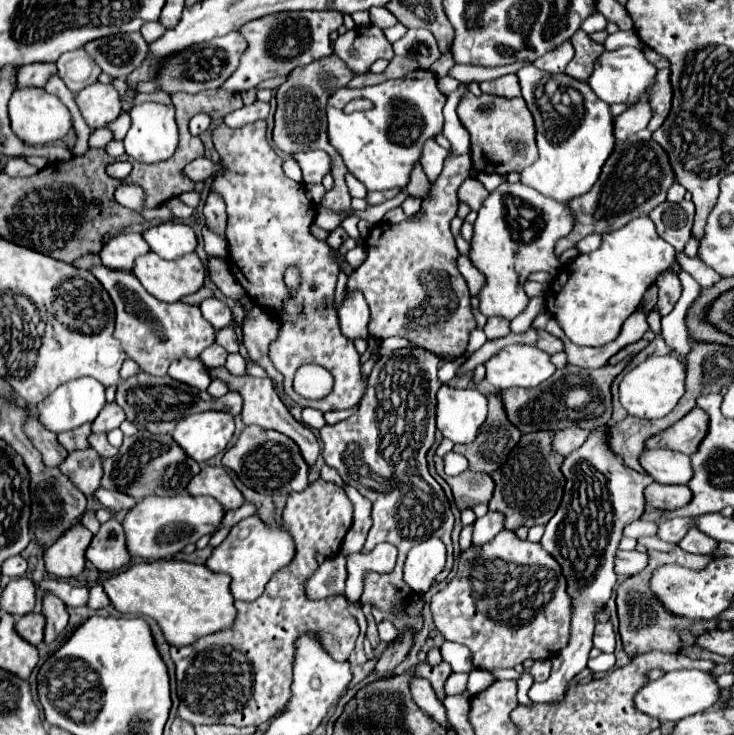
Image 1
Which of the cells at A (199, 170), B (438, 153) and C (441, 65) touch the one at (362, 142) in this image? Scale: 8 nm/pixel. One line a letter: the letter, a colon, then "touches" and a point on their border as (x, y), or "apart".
A: apart
B: touches (422, 148)
C: touches (433, 73)

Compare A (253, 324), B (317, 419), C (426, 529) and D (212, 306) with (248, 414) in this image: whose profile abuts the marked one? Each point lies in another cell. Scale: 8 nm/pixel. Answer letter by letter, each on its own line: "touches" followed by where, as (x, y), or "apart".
A: touches (272, 381)
B: touches (308, 426)
C: touches (319, 442)
D: apart

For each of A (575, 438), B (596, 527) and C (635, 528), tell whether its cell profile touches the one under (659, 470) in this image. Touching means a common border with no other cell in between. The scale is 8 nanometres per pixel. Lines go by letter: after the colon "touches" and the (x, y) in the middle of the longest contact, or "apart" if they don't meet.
A: apart
B: touches (649, 475)
C: apart

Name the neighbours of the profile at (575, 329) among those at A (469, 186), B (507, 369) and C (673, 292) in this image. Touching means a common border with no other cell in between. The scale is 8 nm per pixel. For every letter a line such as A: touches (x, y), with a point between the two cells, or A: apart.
A: apart
B: apart
C: touches (659, 274)

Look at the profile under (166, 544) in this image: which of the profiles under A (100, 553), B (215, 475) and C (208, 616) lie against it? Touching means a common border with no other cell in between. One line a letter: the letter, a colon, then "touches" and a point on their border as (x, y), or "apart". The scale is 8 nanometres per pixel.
A: touches (126, 541)
B: touches (208, 496)
C: touches (152, 559)

